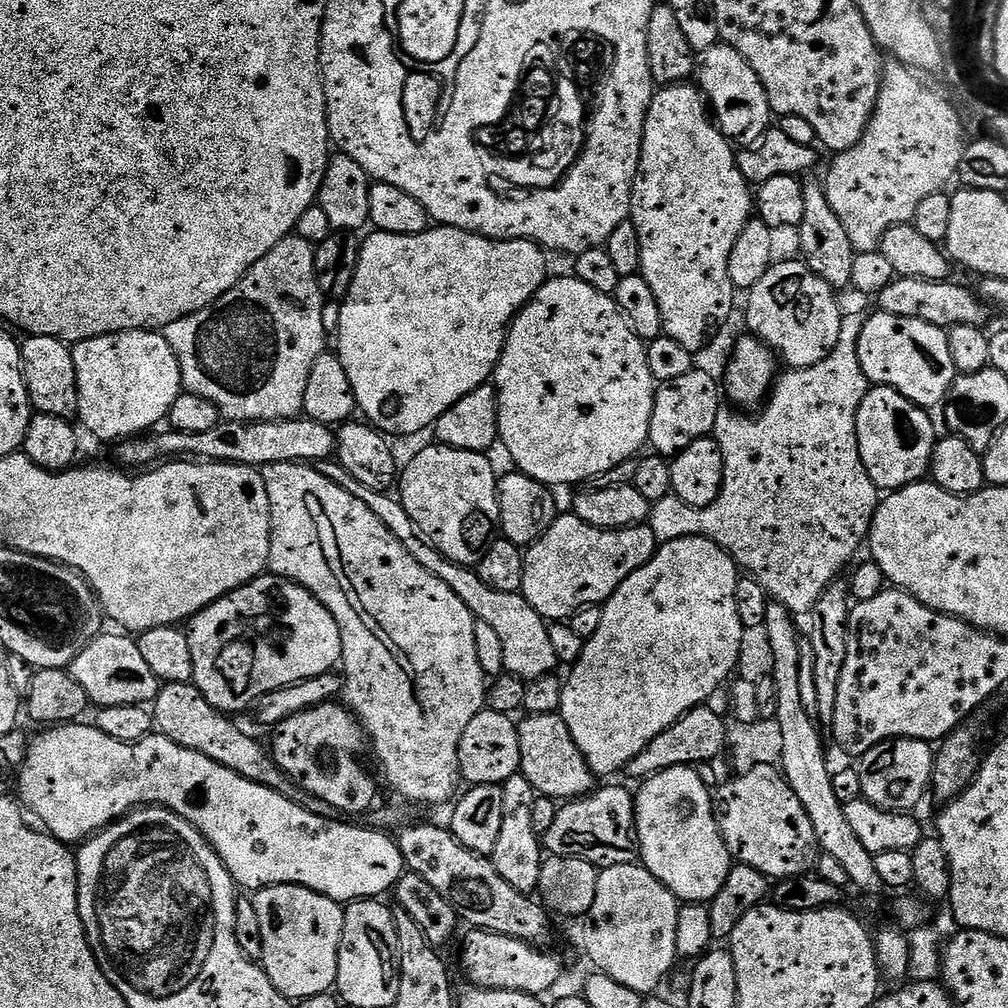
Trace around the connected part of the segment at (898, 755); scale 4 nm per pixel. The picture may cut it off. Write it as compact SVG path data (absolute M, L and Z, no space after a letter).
M897 739L895 744L890 740L883 740L878 746L874 746L869 752L859 757L858 771L862 778L862 797L869 800L874 806L878 806L887 812L911 813L924 800L924 795L929 795L932 787L932 761L933 757L920 756L921 741Z

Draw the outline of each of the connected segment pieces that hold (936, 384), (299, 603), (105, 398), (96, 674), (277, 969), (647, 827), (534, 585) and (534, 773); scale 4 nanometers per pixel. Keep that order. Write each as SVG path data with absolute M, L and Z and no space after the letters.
M876 310L872 317L869 315L862 325L862 334L858 336L858 362L862 362L862 374L866 374L869 385L887 386L898 390L898 394L902 394L907 400L914 402L919 408L925 410L933 410L932 408L936 407L936 409L939 409L947 401L948 392L952 389L952 383L956 381L958 375L954 366L954 358L950 358L950 342L945 329L938 326L930 326L930 322L918 322L918 318L898 318L894 314L886 314L882 310Z
M261 574L255 580L250 581L250 583L242 585L238 590L234 590L230 594L215 600L209 608L204 608L197 616L192 617L187 634L190 642L190 654L194 654L192 683L204 695L206 702L210 702L219 712L225 714L244 712L248 707L251 709L257 701L260 701L264 695L270 694L271 691L276 691L282 687L290 687L292 684L301 683L318 675L331 673L341 663L344 655L342 634L334 614L330 614L330 610L326 606L322 606L322 602L318 602L318 598L314 598L314 594L310 590L306 590L300 584L295 584L292 580L283 580L282 577L271 574Z
M159 331L111 332L79 340L71 345L71 350L80 395L78 420L82 428L84 423L85 433L119 442L147 433L167 421L184 383L178 358Z
M101 634L96 637L82 654L70 666L72 677L86 690L89 701L100 708L110 706L126 706L127 704L147 705L156 699L161 690L161 683L156 679L154 670L142 659L136 640L131 635L108 636Z
M297 884L261 888L254 899L262 926L262 967L273 986L293 1002L332 992L338 974L344 908L337 901Z
M671 767L648 777L635 795L637 849L641 863L681 903L710 903L724 886L734 857L720 834L711 789L695 767Z
M574 514L557 515L556 521L551 524L533 544L527 545L524 552L524 573L522 574L522 586L520 592L528 600L530 606L548 622L564 622L576 613L579 608L591 608L603 605L618 590L618 586L634 570L646 566L656 554L658 541L654 530L647 526L635 528L595 528L582 518Z
M559 714L525 715L519 721L520 730L520 772L542 796L557 802L571 802L587 796L597 787L597 777L592 775L582 750L572 741L570 730Z

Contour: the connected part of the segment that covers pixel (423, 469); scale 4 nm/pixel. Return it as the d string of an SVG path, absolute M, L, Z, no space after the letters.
M439 442L433 445L433 448L422 449L405 468L403 465L398 476L399 502L420 528L421 535L442 555L454 563L475 566L482 562L486 550L490 550L500 532L500 507L496 493L498 472L492 469L485 453L447 448Z

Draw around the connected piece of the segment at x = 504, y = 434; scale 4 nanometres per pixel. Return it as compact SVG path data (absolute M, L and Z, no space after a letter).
M575 274L555 276L545 280L544 285L534 294L532 301L518 313L508 328L508 337L494 373L496 397L498 398L498 430L500 431L498 440L502 448L504 444L505 450L512 455L512 460L516 463L513 465L530 478L549 486L580 483L583 485L585 482L593 480L598 474L606 474L610 470L614 470L614 466L633 459L637 455L636 451L648 444L650 418L654 410L658 381L650 374L645 341L637 336L636 331L628 324L626 317L620 313L615 299L594 290L594 286L586 286L586 282L579 280Z

